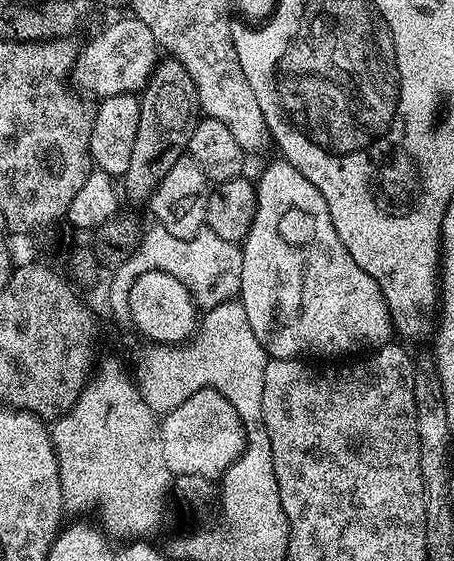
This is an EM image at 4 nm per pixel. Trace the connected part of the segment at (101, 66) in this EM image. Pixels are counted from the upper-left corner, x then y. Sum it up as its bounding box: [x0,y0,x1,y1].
[72,16,160,98]

